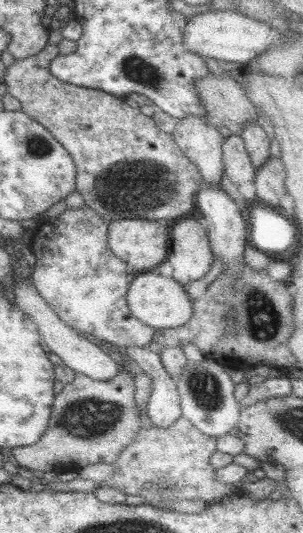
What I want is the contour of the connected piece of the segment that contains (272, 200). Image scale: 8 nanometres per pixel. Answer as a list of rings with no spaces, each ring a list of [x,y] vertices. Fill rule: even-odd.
[[[270,157],[263,166],[256,169],[256,195],[258,200],[269,206],[280,208],[281,198],[287,194],[286,170],[281,158]]]

